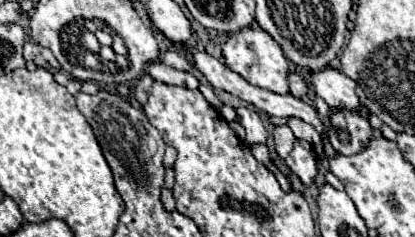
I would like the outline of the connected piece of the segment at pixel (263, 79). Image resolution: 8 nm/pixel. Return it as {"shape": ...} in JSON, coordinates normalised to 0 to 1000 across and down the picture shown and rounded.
{"shape":[[[607,105],[549,148],[545,181],[535,190],[535,241],[540,241],[540,274],[564,308],[583,316],[598,350],[622,359],[655,392],[675,392],[675,401],[694,392],[694,249],[684,241],[670,181],[651,148],[641,148],[641,131],[631,131],[627,114]]]}

